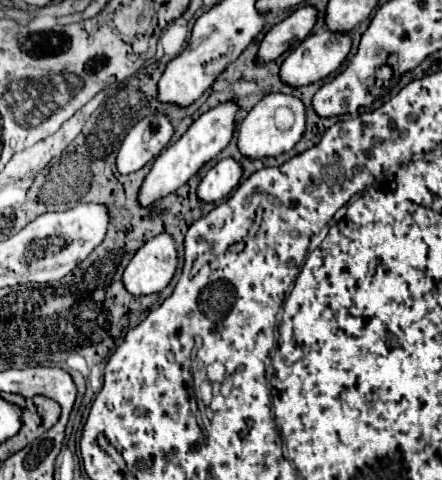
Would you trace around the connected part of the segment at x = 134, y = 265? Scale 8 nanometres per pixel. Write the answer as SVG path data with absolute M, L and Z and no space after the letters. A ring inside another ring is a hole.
M162 232L150 238L124 270L124 286L134 296L162 292L176 274L178 254L174 238Z

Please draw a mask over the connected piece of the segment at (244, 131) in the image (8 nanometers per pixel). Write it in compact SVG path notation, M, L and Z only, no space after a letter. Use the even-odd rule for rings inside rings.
M268 94L264 96L252 110L250 114L242 120L240 130L238 130L238 148L244 156L248 158L264 158L264 156L278 156L282 152L288 152L294 148L294 144L302 138L306 128L306 106L300 98L290 96L290 94ZM280 106L288 106L294 112L294 122L288 130L278 128L276 124L276 110Z

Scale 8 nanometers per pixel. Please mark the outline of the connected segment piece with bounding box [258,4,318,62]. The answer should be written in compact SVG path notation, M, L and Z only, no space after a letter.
M302 6L296 12L292 12L286 20L276 24L262 40L260 50L258 50L258 60L260 62L270 62L276 60L280 54L284 54L290 46L302 42L310 30L314 28L318 18L316 6Z

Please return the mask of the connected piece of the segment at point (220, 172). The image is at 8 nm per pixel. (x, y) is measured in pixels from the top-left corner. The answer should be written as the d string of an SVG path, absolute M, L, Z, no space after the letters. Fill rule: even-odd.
M222 158L208 174L202 178L198 186L198 196L204 202L218 202L224 200L238 184L244 174L244 168L234 158Z

